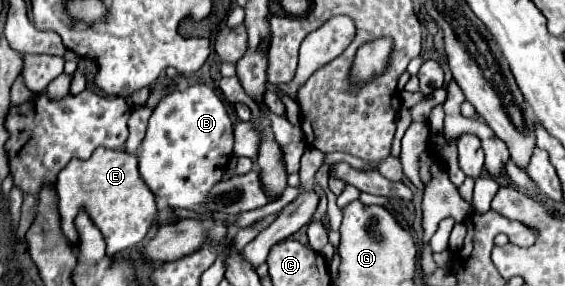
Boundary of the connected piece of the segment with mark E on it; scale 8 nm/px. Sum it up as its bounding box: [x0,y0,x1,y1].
[56,147,158,255]

